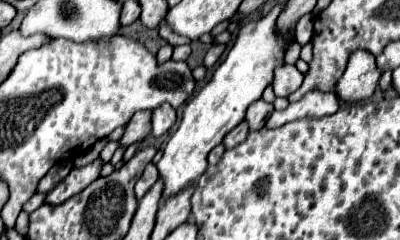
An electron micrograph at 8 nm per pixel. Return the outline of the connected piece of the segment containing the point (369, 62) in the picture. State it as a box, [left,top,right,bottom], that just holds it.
[336,50,380,102]

